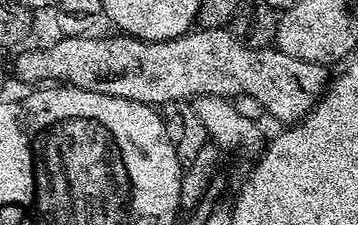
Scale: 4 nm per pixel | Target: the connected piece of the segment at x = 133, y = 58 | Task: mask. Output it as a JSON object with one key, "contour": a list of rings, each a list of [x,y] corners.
{"contour":[[[228,28],[203,29],[173,37],[169,41],[139,41],[124,36],[95,37],[84,35],[64,38],[61,42],[45,48],[29,47],[26,53],[17,57],[17,77],[21,81],[41,81],[37,83],[64,83],[75,89],[86,89],[96,93],[106,93],[112,97],[122,97],[138,101],[144,105],[164,107],[170,101],[183,101],[202,95],[238,99],[246,93],[253,101],[258,101],[271,116],[281,123],[301,121],[321,100],[331,81],[331,73],[326,66],[307,63],[282,53],[276,48],[248,49],[233,38]]]}

